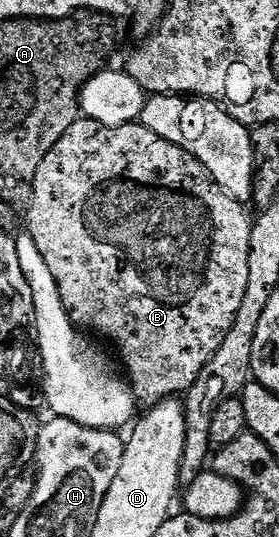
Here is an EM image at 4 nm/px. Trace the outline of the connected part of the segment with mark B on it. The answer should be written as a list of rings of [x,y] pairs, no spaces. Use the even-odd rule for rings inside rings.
[[[86,117],[76,119],[75,123],[45,153],[45,161],[37,169],[37,177],[31,186],[31,201],[26,208],[26,230],[37,241],[37,249],[41,249],[41,257],[45,257],[45,265],[49,265],[49,273],[53,273],[53,281],[57,281],[57,289],[61,293],[61,301],[65,305],[67,315],[75,322],[75,326],[84,332],[96,331],[104,335],[109,342],[115,343],[119,355],[123,358],[122,370],[131,385],[140,404],[154,405],[164,399],[182,396],[197,381],[201,369],[221,349],[221,341],[233,329],[233,321],[237,321],[237,309],[241,309],[241,301],[245,298],[245,288],[249,285],[249,237],[251,236],[252,216],[240,200],[224,193],[204,167],[190,153],[184,151],[178,143],[170,143],[157,133],[145,129],[136,121],[120,127],[100,127],[97,121]]]

